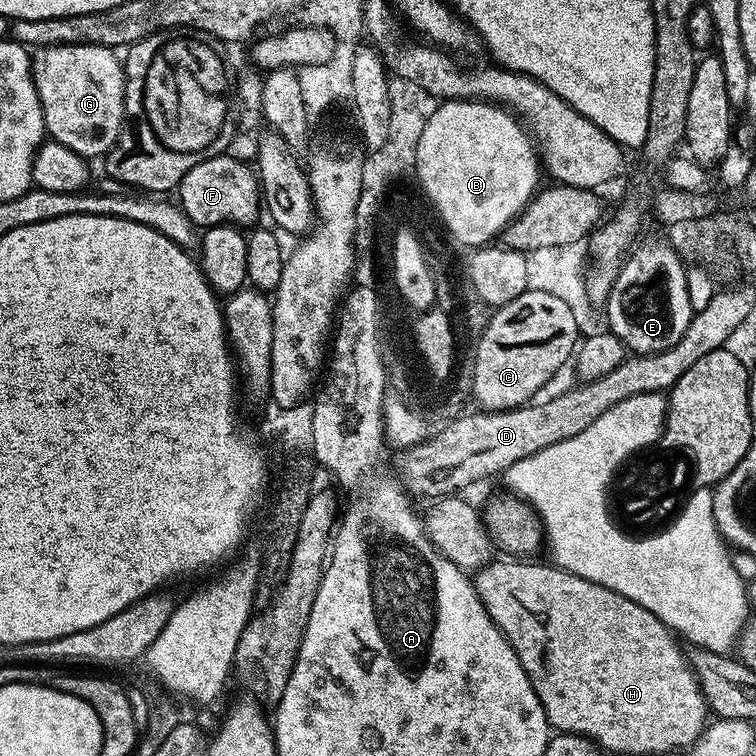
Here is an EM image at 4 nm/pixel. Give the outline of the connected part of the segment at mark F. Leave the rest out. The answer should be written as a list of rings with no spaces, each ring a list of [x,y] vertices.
[[[205,155],[190,170],[186,170],[178,189],[180,209],[200,230],[207,230],[219,224],[255,225],[256,215],[262,212],[261,187],[257,173],[232,156],[212,155]]]

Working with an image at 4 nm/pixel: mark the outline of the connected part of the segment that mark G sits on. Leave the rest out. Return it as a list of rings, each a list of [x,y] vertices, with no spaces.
[[[63,44],[35,49],[32,81],[42,102],[47,135],[79,156],[107,156],[124,126],[124,78],[121,57],[102,44]]]

